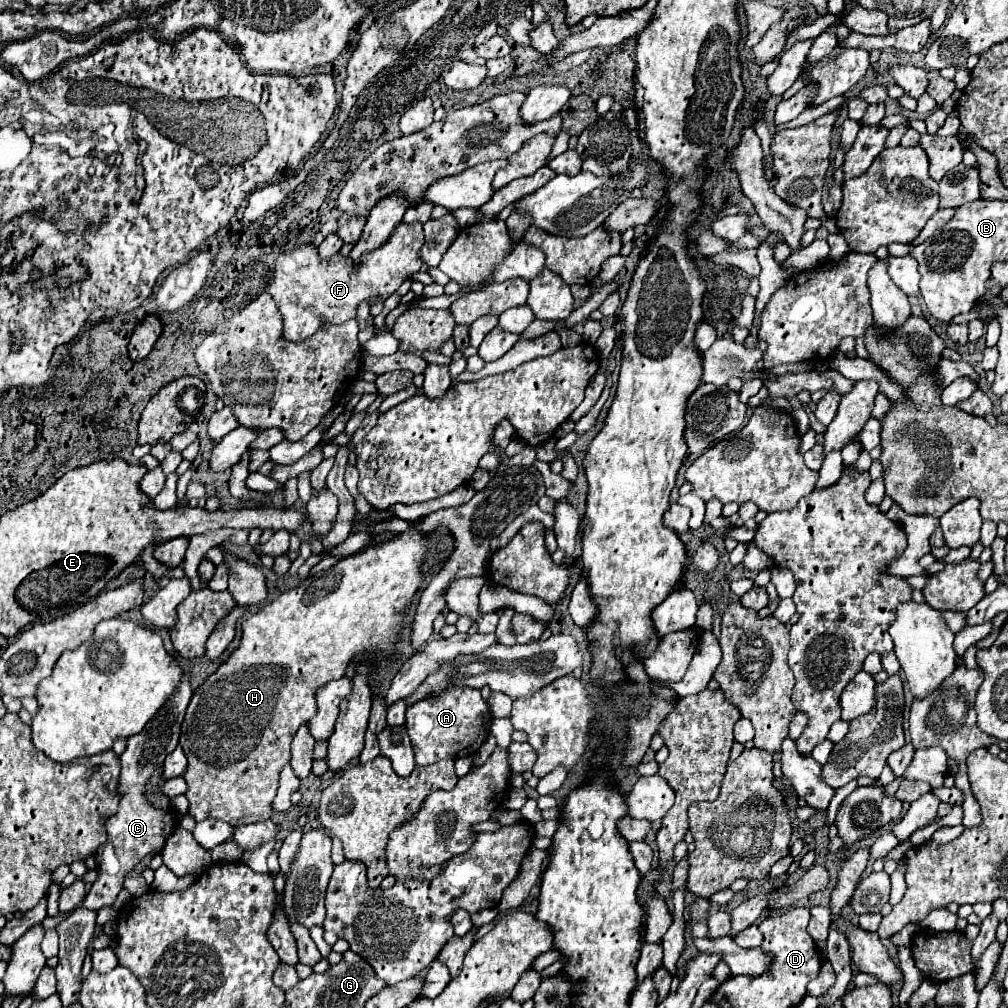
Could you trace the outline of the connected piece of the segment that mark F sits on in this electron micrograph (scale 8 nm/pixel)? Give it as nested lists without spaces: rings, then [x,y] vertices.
[[[400,222],[392,230],[390,238],[382,246],[364,254],[358,264],[340,252],[330,260],[322,260],[314,244],[304,244],[292,252],[280,254],[274,264],[274,280],[266,286],[266,292],[274,298],[282,314],[282,338],[300,342],[310,338],[324,324],[342,324],[356,316],[356,308],[364,300],[374,300],[370,304],[370,314],[378,316],[386,298],[394,294],[394,290],[408,278],[408,274],[422,270],[422,262],[418,258],[422,242],[424,232],[420,222]]]

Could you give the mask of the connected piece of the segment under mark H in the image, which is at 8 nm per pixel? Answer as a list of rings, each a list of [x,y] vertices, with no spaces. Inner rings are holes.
[[[410,528],[394,540],[372,544],[360,554],[346,556],[322,574],[308,576],[298,588],[288,590],[242,622],[242,638],[238,648],[194,690],[182,722],[180,748],[188,758],[188,768],[182,778],[188,784],[188,814],[196,822],[220,818],[238,828],[244,824],[270,820],[274,814],[270,804],[278,790],[280,768],[290,762],[290,738],[298,726],[312,718],[316,710],[314,694],[318,686],[342,678],[354,658],[388,652],[396,646],[404,612],[422,582],[420,566],[428,546],[428,538],[420,530]],[[276,670],[280,674],[278,690]]]

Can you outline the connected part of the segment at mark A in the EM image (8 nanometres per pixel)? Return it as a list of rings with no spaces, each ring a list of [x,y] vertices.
[[[470,688],[446,690],[442,698],[430,698],[406,710],[406,730],[410,734],[418,766],[428,766],[444,758],[454,760],[458,756],[476,754],[490,732],[490,724],[492,716],[488,704],[482,700],[480,690]]]

